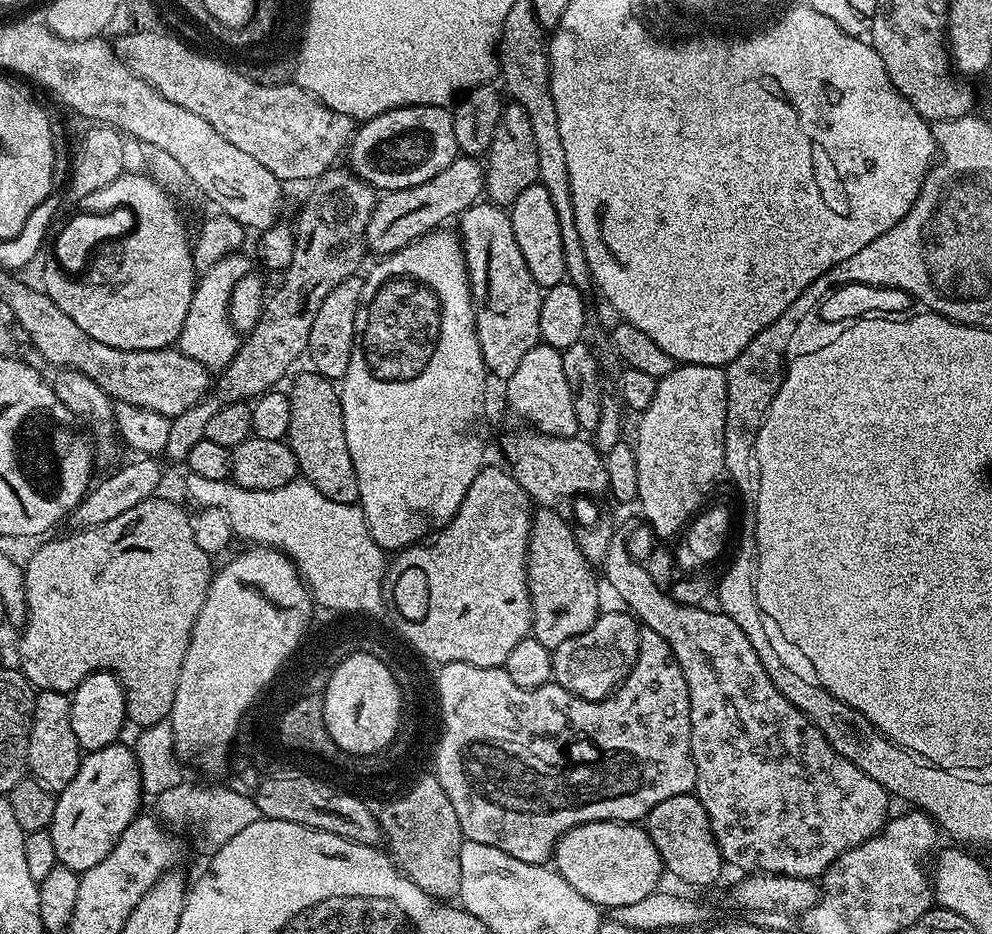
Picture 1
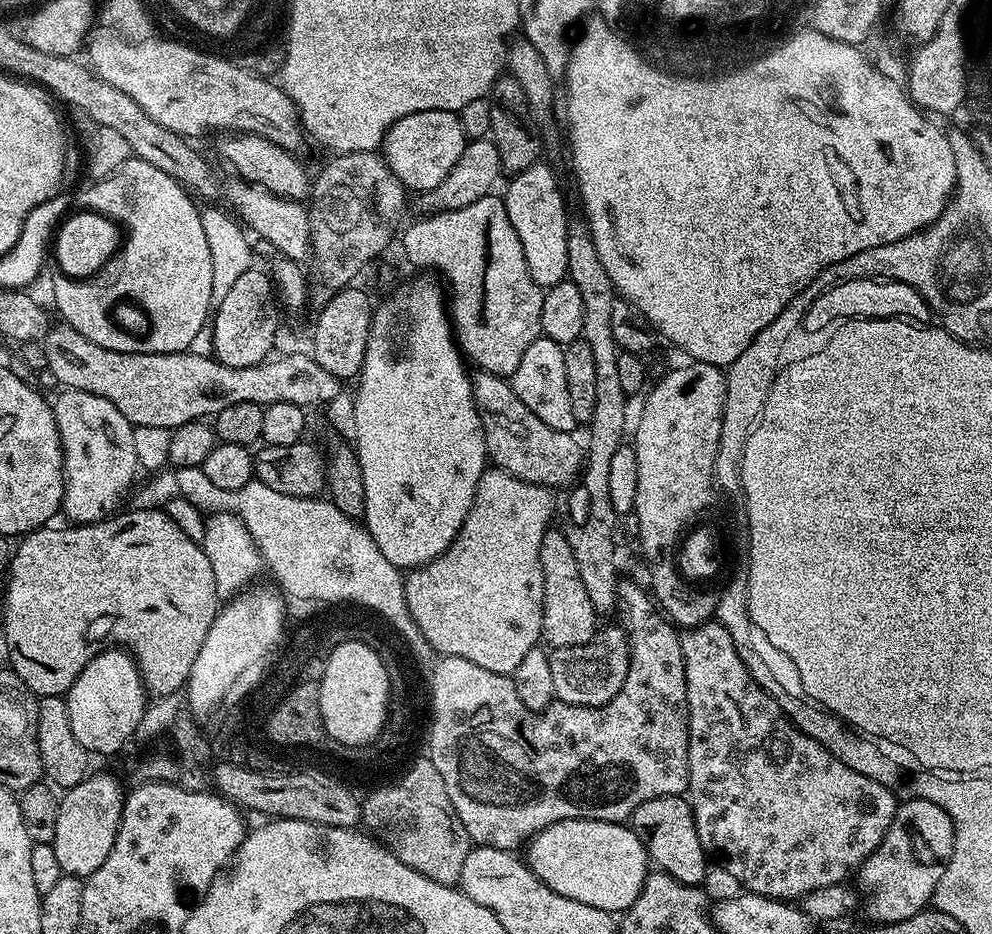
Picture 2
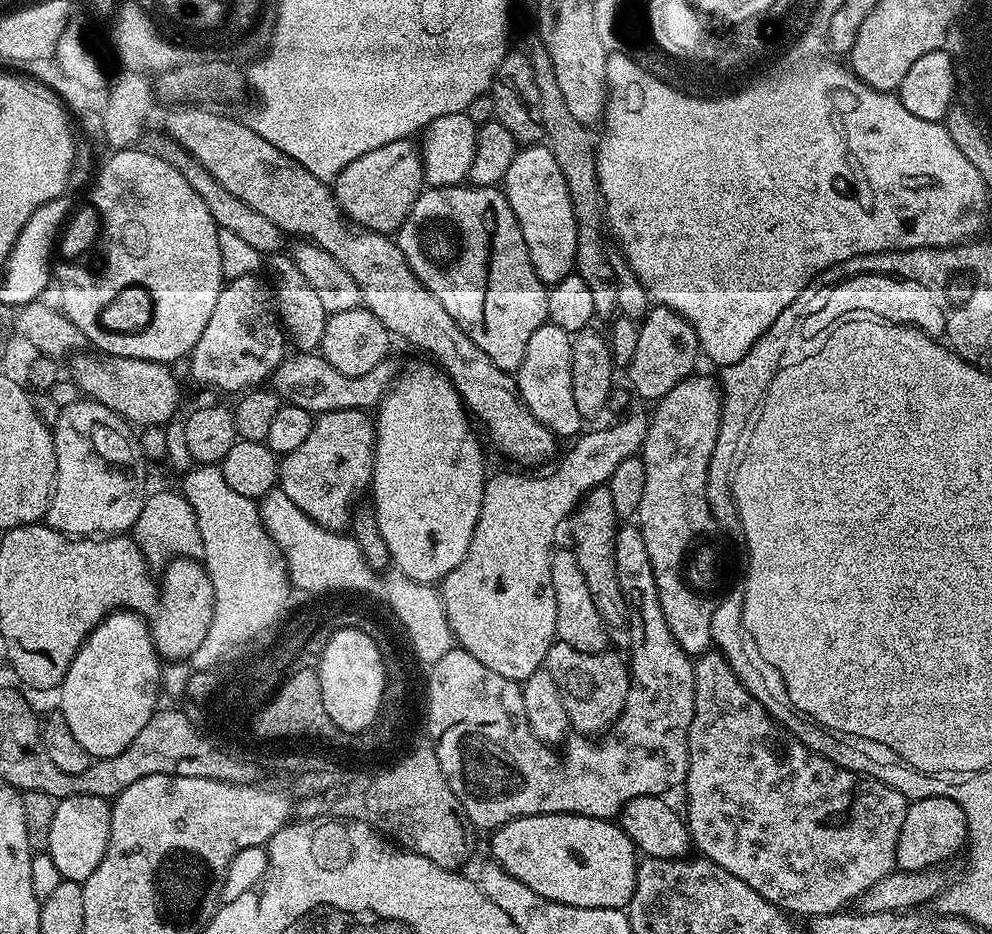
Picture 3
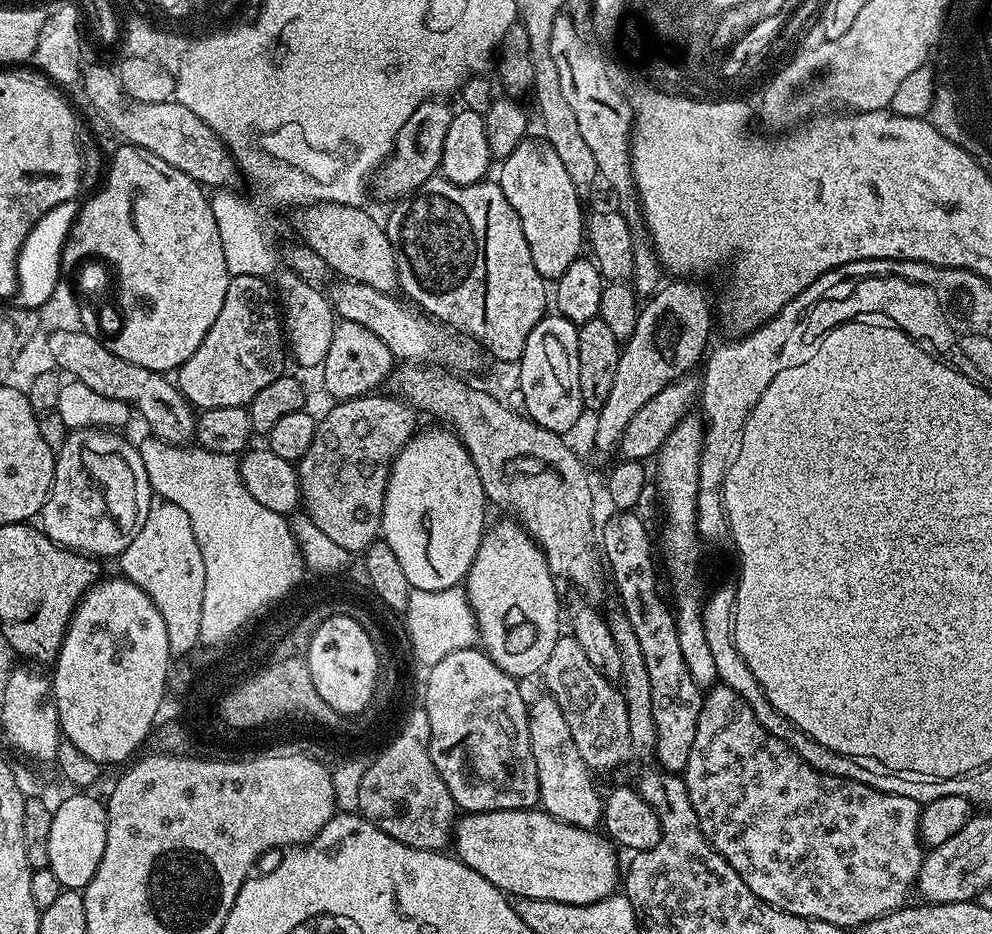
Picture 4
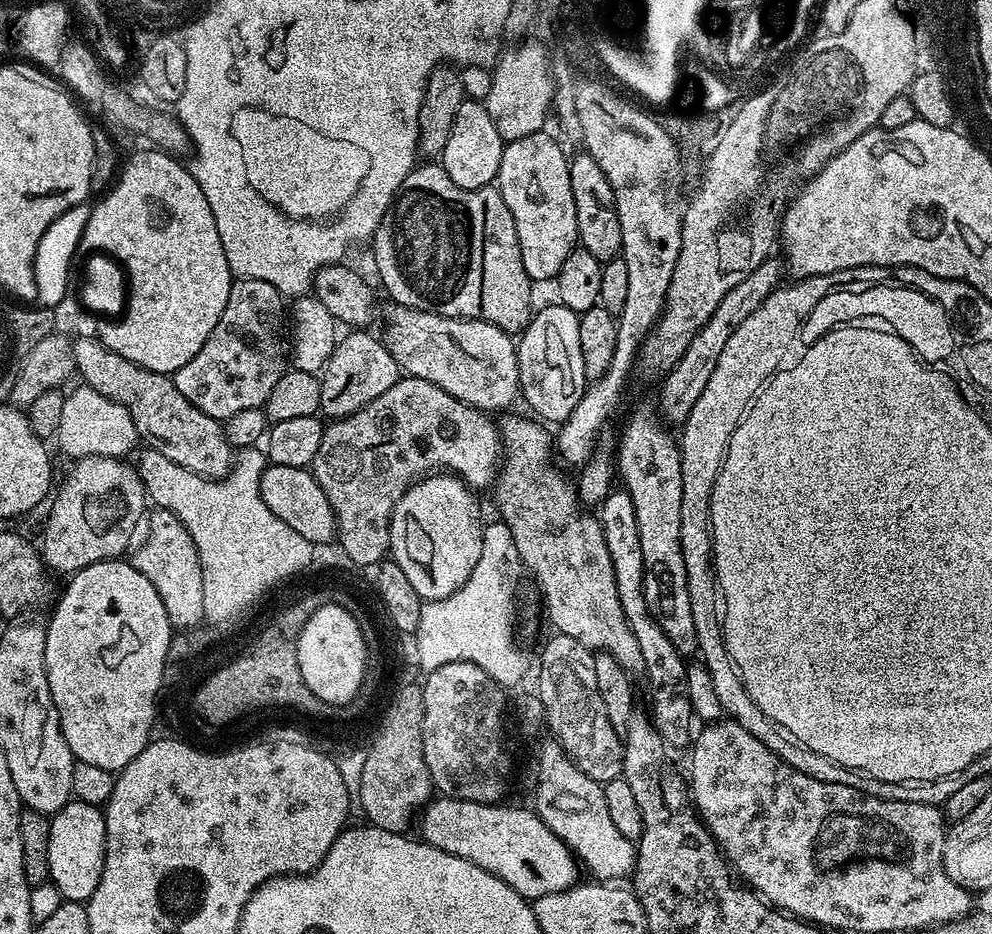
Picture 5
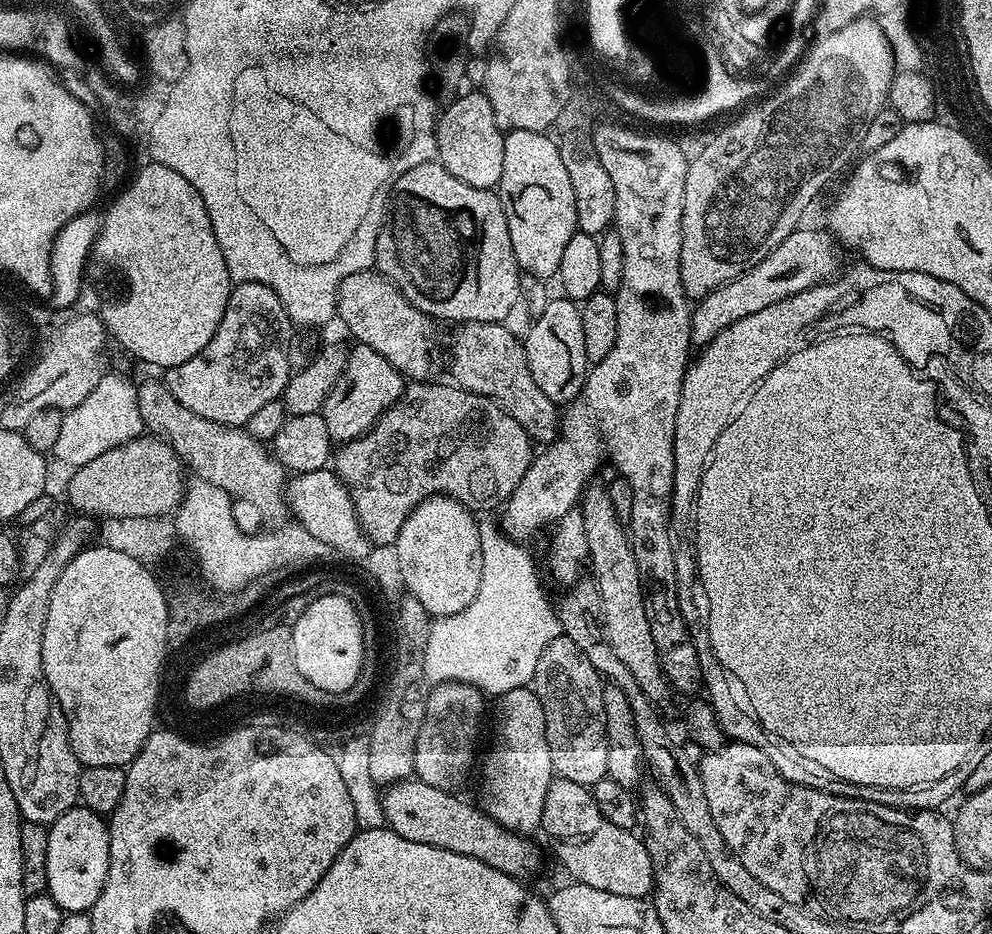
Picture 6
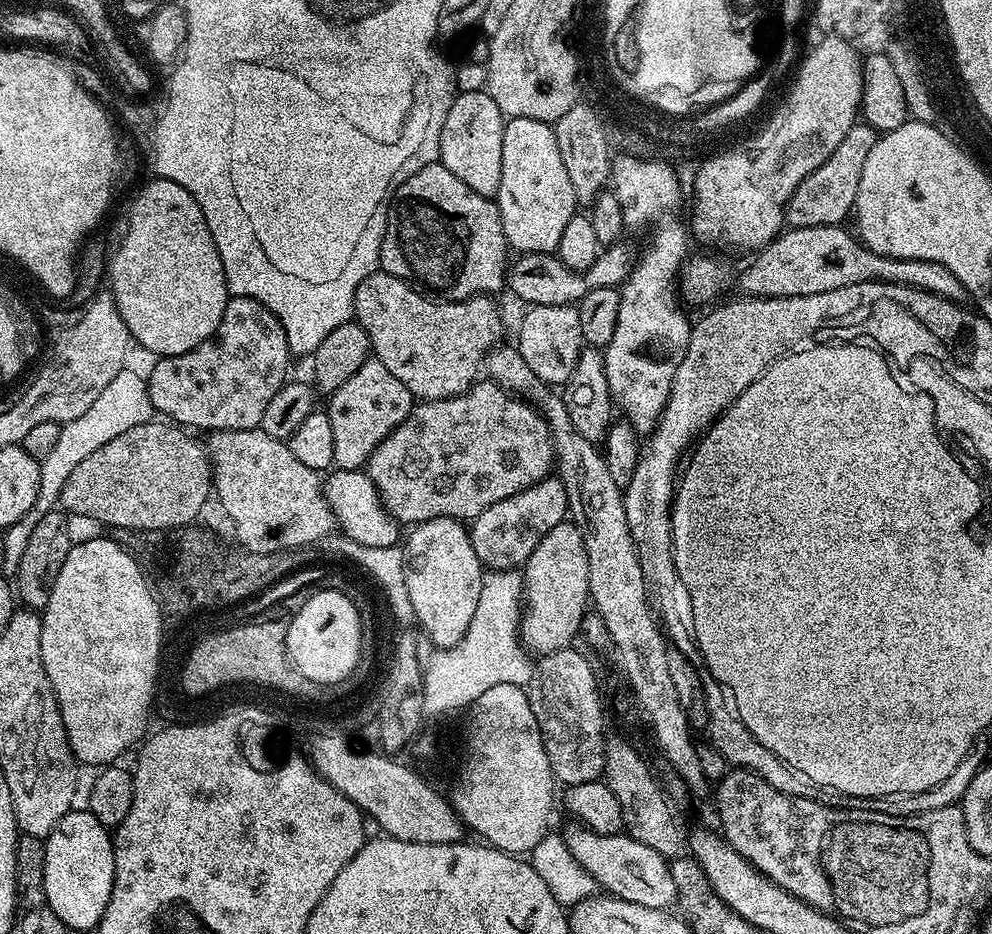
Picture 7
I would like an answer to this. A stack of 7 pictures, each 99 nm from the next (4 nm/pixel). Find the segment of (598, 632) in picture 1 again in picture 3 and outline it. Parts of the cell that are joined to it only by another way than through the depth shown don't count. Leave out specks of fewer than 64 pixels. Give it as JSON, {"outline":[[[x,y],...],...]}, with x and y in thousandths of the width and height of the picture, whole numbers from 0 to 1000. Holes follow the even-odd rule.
{"outline":[[[559,688],[548,706],[554,726],[563,730],[563,743],[571,756],[573,774],[582,785],[594,790],[608,786],[621,774],[629,762],[629,753],[633,746],[635,715],[624,697],[588,698],[579,696],[579,692]]]}

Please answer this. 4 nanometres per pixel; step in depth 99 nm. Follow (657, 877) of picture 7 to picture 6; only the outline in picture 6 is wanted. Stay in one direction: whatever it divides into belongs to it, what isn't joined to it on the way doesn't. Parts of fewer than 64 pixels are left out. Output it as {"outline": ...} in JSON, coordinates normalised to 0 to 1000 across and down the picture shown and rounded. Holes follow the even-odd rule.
{"outline":[[[557,834],[554,846],[550,846],[544,887],[552,894],[557,914],[580,945],[611,953],[611,957],[627,957],[627,961],[648,964],[656,956],[657,920],[652,903],[646,896],[644,899],[640,890],[619,884],[619,880],[603,867],[594,840]]]}

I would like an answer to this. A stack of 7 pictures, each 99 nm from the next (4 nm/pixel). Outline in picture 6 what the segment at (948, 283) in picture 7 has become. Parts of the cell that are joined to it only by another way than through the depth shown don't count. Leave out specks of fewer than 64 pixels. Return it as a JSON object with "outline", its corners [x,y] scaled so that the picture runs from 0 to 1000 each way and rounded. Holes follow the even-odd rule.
{"outline":[[[830,243],[827,244],[803,244],[788,255],[788,259],[784,259],[784,263],[780,263],[780,268],[776,268],[768,281],[707,319],[698,330],[699,369],[714,368],[724,357],[732,353],[732,349],[748,340],[756,340],[756,336],[764,336],[764,332],[772,332],[772,328],[780,328],[780,323],[808,315],[808,310],[817,310],[840,299],[847,283],[848,267],[838,252]]]}

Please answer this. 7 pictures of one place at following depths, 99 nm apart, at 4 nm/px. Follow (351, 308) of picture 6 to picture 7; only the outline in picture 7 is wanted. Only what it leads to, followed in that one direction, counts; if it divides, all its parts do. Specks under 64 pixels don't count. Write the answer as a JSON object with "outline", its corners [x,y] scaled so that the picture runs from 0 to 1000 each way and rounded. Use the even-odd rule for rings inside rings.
{"outline":[[[380,289],[374,291],[361,306],[355,333],[357,335],[358,346],[363,347],[365,353],[372,360],[374,380],[378,382],[378,384],[383,385],[385,392],[389,392],[389,396],[393,396],[393,400],[397,400],[397,405],[401,405],[401,409],[405,409],[405,413],[409,413],[409,418],[413,418],[416,426],[426,430],[428,428],[445,428],[446,426],[464,424],[467,420],[473,419],[476,412],[480,410],[482,404],[485,401],[486,391],[489,389],[492,378],[505,367],[504,359],[508,355],[508,343],[504,339],[504,330],[496,321],[499,320],[492,315],[476,317],[473,321],[440,320],[434,316],[428,315],[424,309],[412,304],[409,300],[402,300],[394,296],[391,291]]]}

